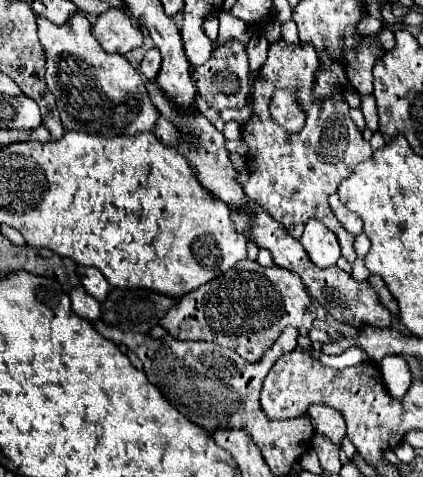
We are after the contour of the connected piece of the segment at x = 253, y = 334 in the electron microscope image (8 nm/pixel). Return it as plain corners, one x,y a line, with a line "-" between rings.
245,259
225,271
221,279
185,293
179,299
179,305
161,317
159,325
181,341
217,343
253,363
263,357
265,349
275,343
285,327
311,329
313,321
315,307
305,293
301,277
279,267
261,267
257,261

